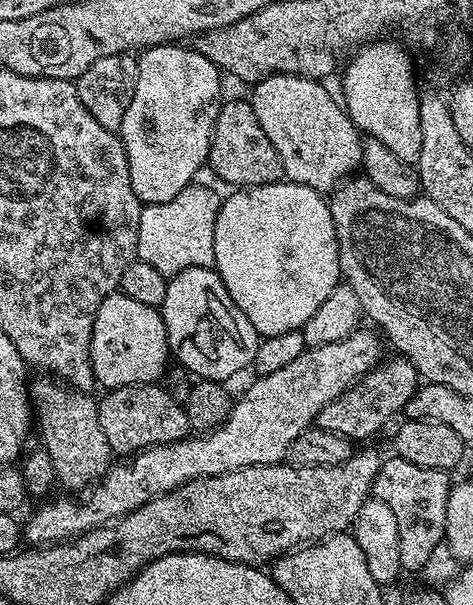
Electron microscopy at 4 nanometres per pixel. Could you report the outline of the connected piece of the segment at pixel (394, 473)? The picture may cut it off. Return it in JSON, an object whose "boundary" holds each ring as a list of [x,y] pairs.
{"boundary":[[[400,457],[382,458],[381,468],[373,482],[372,494],[395,517],[399,525],[399,557],[402,572],[421,571],[433,559],[433,554],[445,542],[447,525],[447,497],[451,486],[448,471],[427,469]]]}

